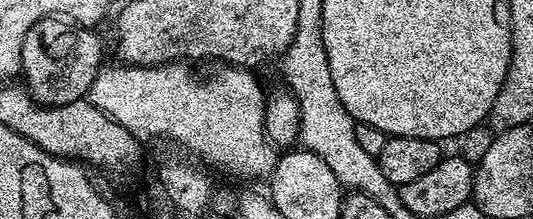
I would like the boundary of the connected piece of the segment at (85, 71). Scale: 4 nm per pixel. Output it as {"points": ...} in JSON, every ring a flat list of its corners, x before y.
{"points":[[43,18,30,32,26,32,22,44,22,74,26,81,26,89,41,106,61,106,71,102,79,102,87,95,90,84,94,84,96,75,102,69,100,61,104,58,104,46,100,43,97,31,92,28,81,28,75,24,58,18]]}

